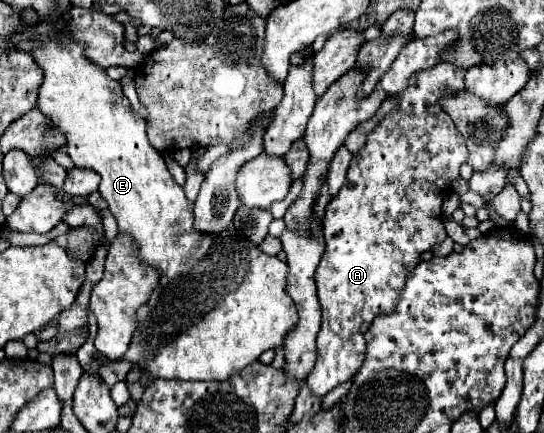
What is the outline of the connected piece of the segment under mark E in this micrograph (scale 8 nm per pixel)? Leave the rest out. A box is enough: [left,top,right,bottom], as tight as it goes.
[31,25,297,381]

